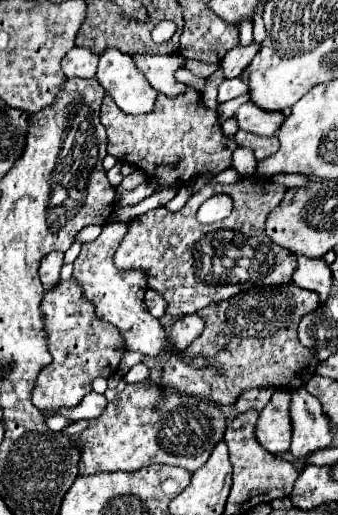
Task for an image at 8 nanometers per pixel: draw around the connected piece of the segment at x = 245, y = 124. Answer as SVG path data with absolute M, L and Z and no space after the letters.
M246 101L244 105L240 105L240 109L236 111L234 117L236 117L240 129L250 131L254 135L262 135L262 137L276 135L276 131L280 129L280 125L286 119L284 113L260 109L258 105L252 105L252 101Z

